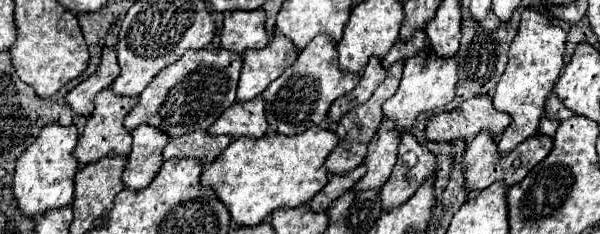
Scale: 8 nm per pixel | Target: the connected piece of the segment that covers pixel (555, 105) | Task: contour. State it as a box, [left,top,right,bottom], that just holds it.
[545,92,573,120]

